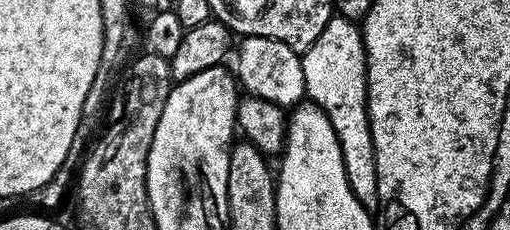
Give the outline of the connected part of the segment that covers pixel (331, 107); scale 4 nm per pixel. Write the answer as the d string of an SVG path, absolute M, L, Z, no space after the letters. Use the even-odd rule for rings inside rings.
M331 17L328 25L324 25L324 33L320 33L301 56L305 98L320 108L328 121L332 121L334 136L344 157L344 173L352 193L356 193L356 201L360 201L366 211L377 212L376 157L366 112L366 50L359 24L353 19Z

